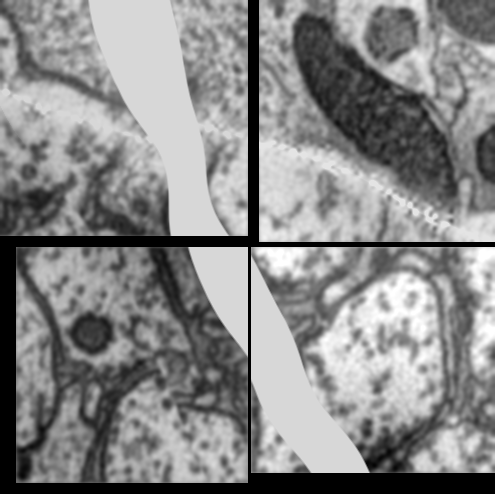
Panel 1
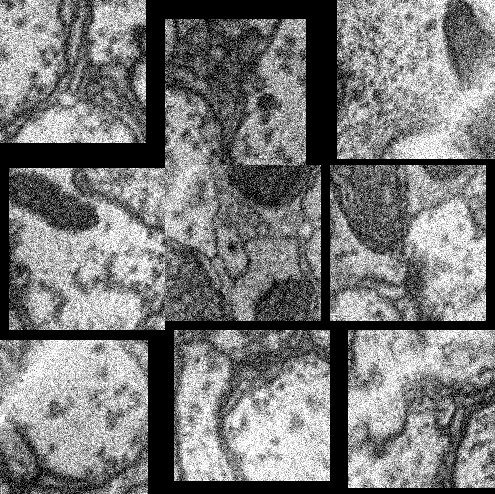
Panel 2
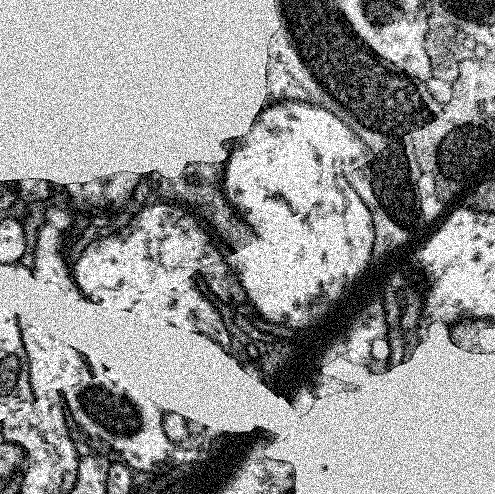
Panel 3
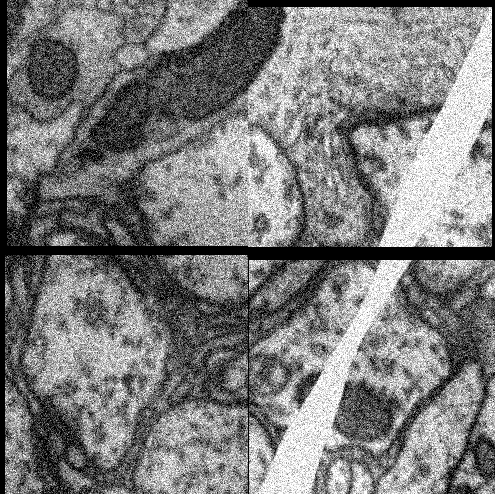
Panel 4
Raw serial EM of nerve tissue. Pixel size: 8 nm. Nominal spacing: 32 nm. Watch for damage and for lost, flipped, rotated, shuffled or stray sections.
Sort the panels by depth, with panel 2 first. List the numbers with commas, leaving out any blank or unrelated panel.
2, 1, 3, 4

